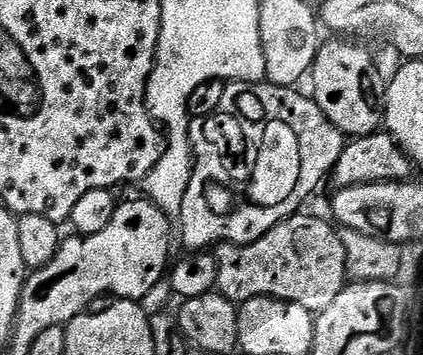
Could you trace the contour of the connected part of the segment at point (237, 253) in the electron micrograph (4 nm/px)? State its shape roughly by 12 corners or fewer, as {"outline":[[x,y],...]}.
{"outline":[[330,222],[218,244],[218,294],[329,309],[349,282]]}

